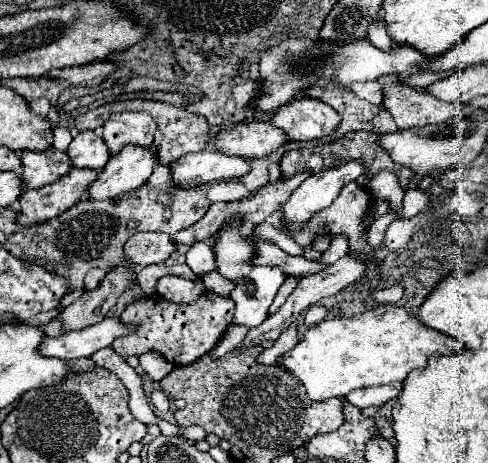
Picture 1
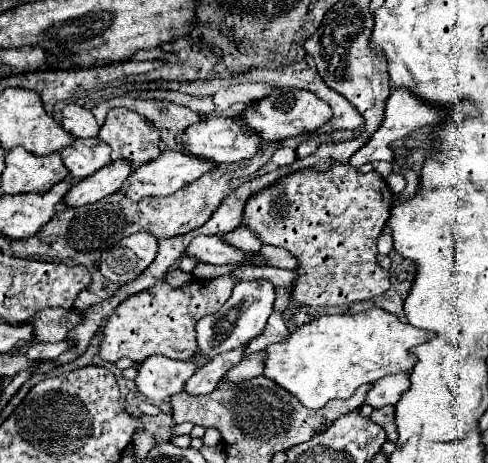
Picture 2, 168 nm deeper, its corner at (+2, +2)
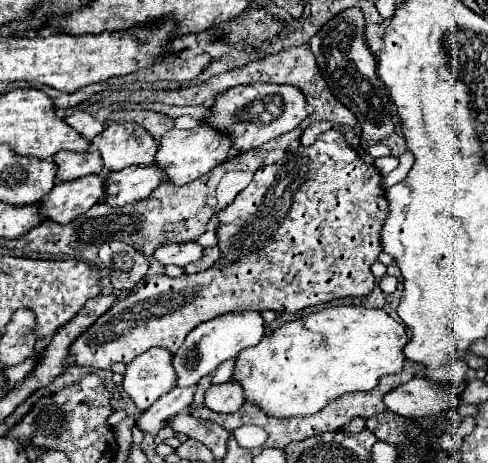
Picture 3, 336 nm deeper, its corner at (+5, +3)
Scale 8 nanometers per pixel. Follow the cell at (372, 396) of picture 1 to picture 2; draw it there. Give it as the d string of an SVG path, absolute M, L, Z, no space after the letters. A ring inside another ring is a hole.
M390 374L386 378L380 378L378 382L372 384L372 388L366 394L366 404L372 408L386 406L386 404L396 404L400 400L400 394L408 390L408 374Z

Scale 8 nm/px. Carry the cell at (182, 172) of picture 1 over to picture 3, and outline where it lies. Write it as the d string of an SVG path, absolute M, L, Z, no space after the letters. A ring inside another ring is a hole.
M155 165L145 167L125 167L119 171L109 171L105 179L105 203L111 207L121 207L127 203L141 201L161 183L161 173Z

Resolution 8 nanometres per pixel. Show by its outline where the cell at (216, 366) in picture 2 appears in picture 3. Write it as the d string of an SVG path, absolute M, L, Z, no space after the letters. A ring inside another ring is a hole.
M177 387L171 389L169 393L165 393L165 397L159 397L159 401L153 403L149 411L145 411L137 419L137 427L147 435L157 435L163 427L167 427L171 417L175 417L179 411L191 405L193 393L195 393L195 387L193 389L177 389Z

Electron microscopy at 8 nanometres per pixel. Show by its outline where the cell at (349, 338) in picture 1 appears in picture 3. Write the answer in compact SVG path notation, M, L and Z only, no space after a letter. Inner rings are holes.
M325 307L283 323L271 335L263 335L259 345L243 349L235 359L231 381L243 387L245 401L269 417L305 417L345 393L371 391L383 375L399 375L407 341L403 325L383 309Z

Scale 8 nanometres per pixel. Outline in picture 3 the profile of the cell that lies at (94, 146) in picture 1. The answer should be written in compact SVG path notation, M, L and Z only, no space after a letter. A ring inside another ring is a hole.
M61 151L53 161L57 165L57 181L73 181L85 175L99 175L103 171L101 157L97 157L97 153Z

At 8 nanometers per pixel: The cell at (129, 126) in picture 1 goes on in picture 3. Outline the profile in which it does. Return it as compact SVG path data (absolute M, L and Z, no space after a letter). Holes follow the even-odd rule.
M107 123L105 131L99 133L91 141L89 153L91 151L101 153L107 171L117 171L117 169L123 169L123 167L129 167L129 165L151 165L153 155L157 151L157 143L149 133L139 129L135 123Z

